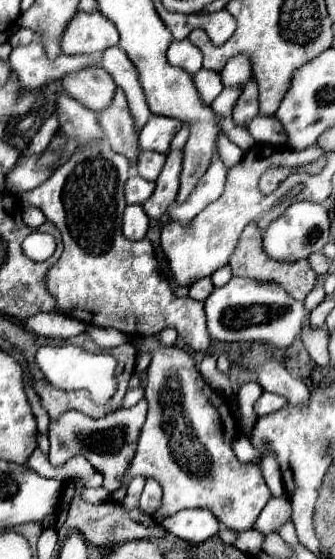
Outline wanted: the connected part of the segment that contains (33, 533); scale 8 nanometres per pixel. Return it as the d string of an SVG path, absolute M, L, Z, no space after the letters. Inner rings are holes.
M32 522L32 524L24 524L24 526L22 526L22 534L24 534L24 538L26 538L28 542L36 542L38 536L42 534L42 526L36 524L36 522Z

